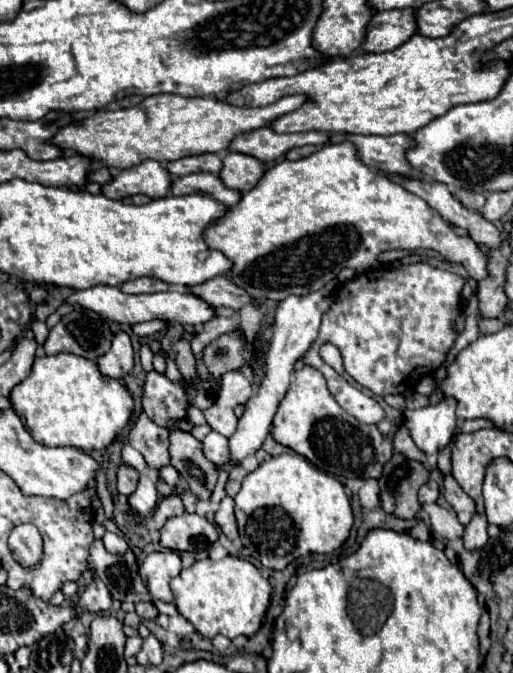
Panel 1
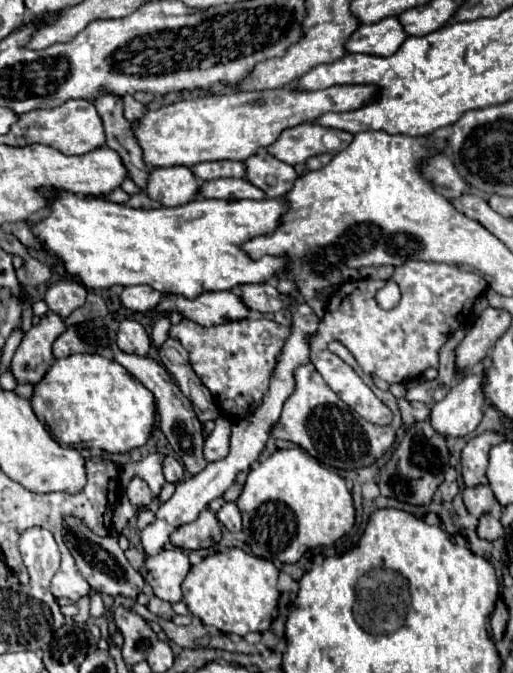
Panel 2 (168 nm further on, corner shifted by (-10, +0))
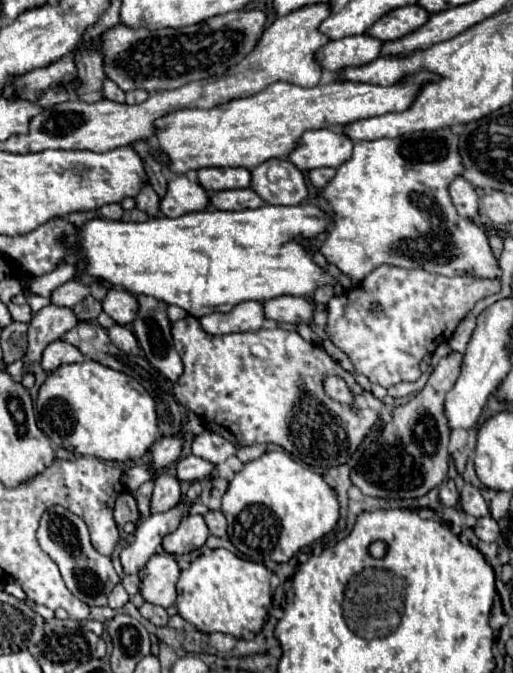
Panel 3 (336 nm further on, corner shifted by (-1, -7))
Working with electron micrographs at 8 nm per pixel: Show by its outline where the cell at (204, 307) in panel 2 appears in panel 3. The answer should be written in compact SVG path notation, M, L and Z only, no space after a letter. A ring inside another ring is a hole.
M246 301L234 307L230 313L210 313L200 319L200 325L206 333L228 335L228 333L248 333L262 329L264 305L258 301Z

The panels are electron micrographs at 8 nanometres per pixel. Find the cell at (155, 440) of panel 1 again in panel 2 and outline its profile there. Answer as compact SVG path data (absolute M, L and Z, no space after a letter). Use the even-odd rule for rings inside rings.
M165 456L165 460L163 460L163 472L165 472L165 480L173 482L173 484L179 482L185 476L183 466L173 456Z

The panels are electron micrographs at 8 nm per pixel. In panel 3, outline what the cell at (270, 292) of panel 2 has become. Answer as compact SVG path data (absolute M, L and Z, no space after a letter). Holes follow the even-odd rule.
M282 295L270 301L264 301L264 313L268 319L274 319L278 323L312 323L314 319L314 307L304 297L292 297Z

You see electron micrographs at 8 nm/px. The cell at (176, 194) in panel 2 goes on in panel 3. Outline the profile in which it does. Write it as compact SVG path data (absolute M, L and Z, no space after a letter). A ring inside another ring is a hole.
M176 177L168 183L168 193L160 201L160 213L166 217L182 217L190 211L204 211L210 205L210 197L202 191L200 183L186 177Z

